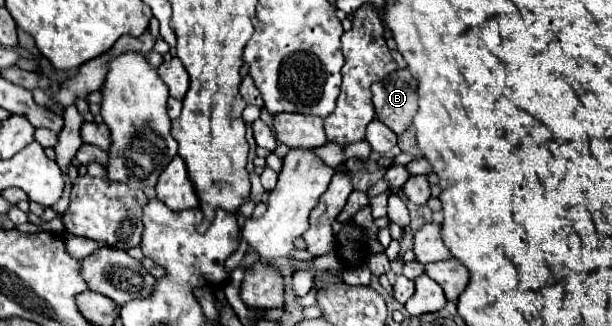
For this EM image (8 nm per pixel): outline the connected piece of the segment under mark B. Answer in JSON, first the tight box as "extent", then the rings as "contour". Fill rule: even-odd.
{"extent":[372,68,418,134],"contour":[[[408,68],[396,70],[372,84],[372,94],[378,120],[396,134],[408,130],[418,110],[418,82],[410,76]]]}

